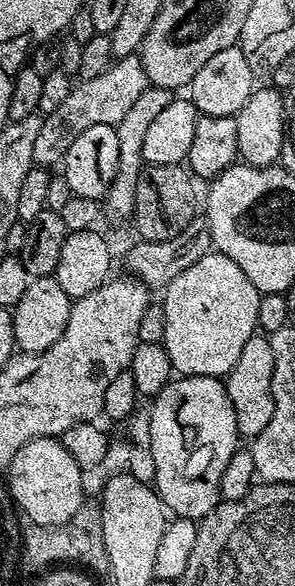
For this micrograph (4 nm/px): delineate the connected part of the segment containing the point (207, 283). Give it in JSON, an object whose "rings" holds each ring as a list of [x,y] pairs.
{"rings":[[[210,250],[206,256],[199,258],[199,262],[195,262],[195,266],[187,266],[187,270],[179,274],[179,278],[172,280],[169,287],[164,289],[163,296],[167,318],[163,343],[173,363],[174,373],[181,376],[228,376],[235,362],[239,362],[239,353],[247,343],[247,338],[258,331],[257,319],[262,293],[257,291],[251,278],[247,278],[247,274],[243,274],[243,270],[239,270],[239,266],[231,262],[231,258]]]}

